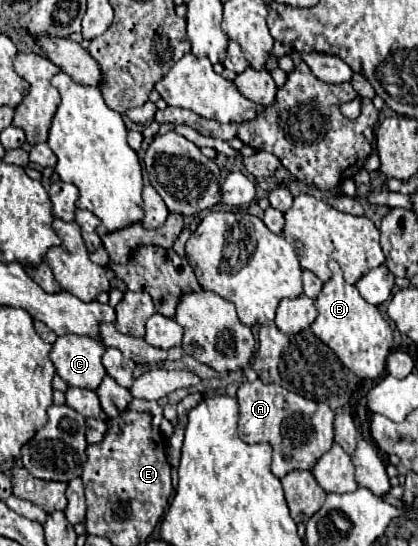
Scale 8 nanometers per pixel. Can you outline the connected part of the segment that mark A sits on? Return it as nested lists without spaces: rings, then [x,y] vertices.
[[[257,379],[253,383],[245,381],[237,391],[237,401],[239,401],[239,435],[241,435],[241,439],[245,443],[269,443],[273,447],[271,471],[277,479],[283,479],[287,473],[291,473],[295,469],[313,471],[317,459],[333,447],[335,413],[331,411],[331,407],[327,403],[309,401],[309,399],[305,399],[293,391],[287,391],[275,383],[265,385],[261,379]]]

